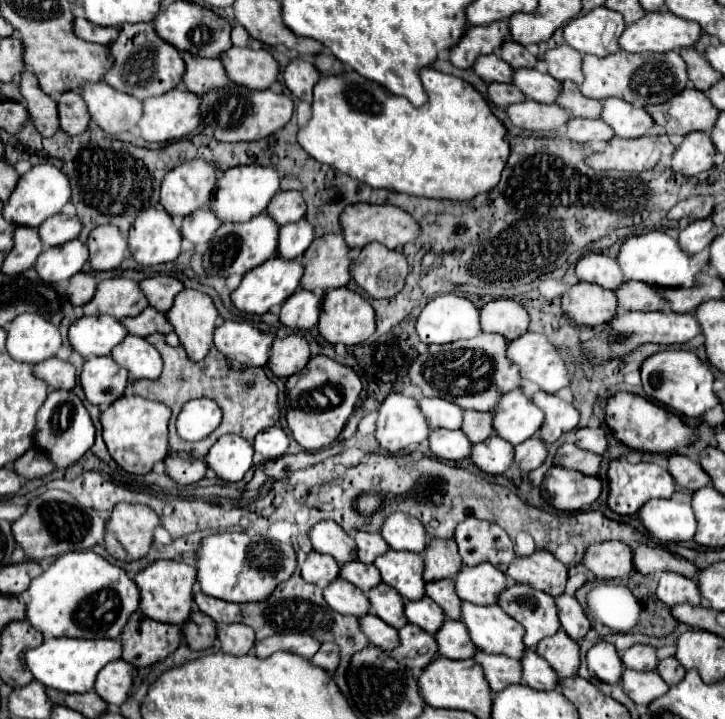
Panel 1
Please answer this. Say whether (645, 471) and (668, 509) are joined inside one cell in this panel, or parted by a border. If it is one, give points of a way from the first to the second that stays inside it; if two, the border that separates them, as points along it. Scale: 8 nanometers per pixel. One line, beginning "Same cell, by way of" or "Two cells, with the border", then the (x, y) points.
Two cells, with the border (638, 515), (640, 513), (640, 510), (643, 509), (643, 507), (653, 499), (670, 499), (676, 497)

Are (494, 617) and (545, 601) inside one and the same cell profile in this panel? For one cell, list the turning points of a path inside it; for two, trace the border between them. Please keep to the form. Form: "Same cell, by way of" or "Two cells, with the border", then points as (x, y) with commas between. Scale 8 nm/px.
Two cells, with the border (497, 605), (510, 618), (513, 618), (518, 624), (522, 625), (523, 643), (527, 649)

